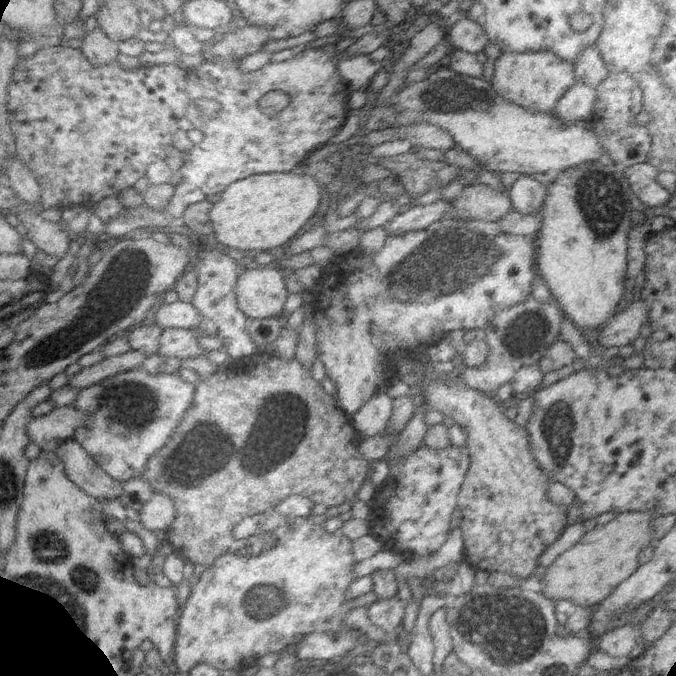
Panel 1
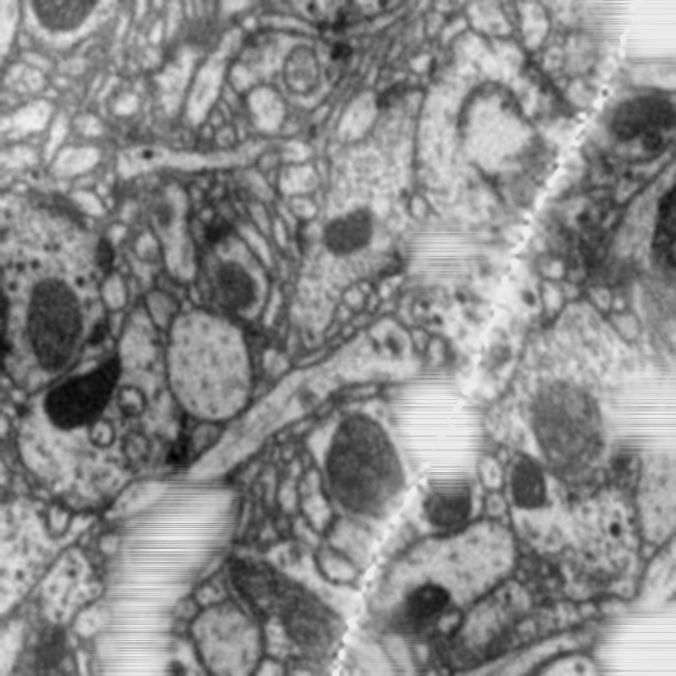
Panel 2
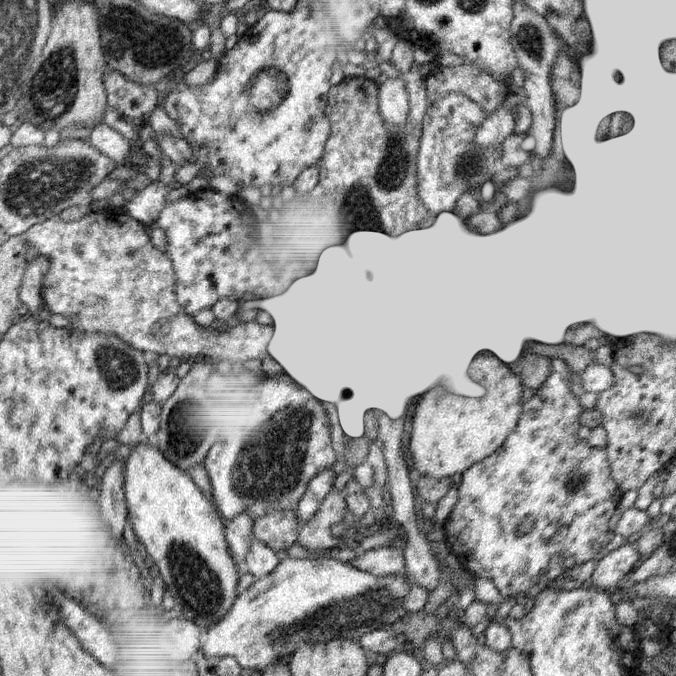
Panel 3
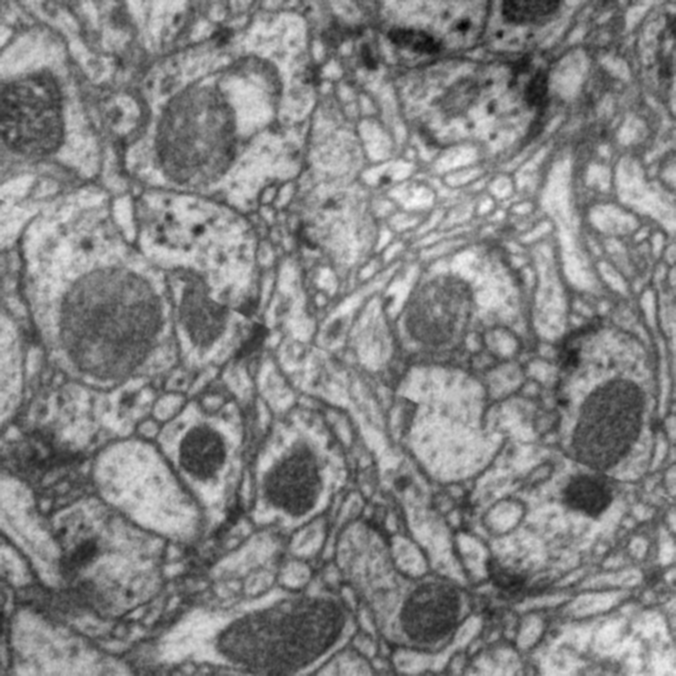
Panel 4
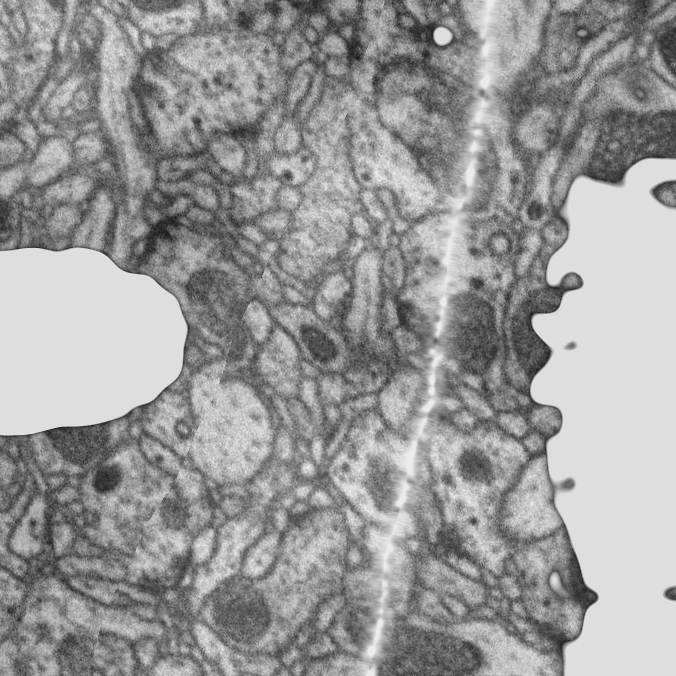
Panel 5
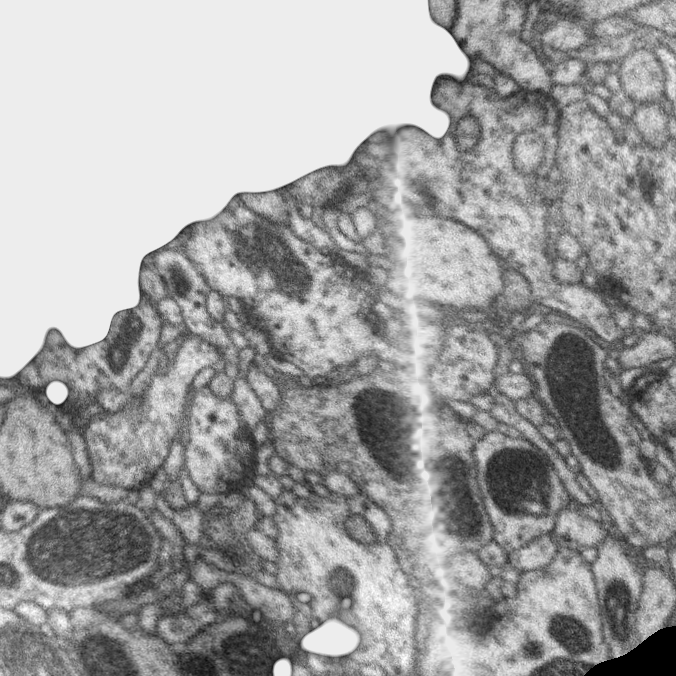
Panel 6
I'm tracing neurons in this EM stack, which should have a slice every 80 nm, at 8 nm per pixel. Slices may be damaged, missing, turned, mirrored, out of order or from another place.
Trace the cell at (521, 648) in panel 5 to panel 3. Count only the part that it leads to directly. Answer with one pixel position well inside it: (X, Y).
(307, 602)

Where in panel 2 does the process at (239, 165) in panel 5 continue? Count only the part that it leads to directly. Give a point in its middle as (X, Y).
(265, 109)

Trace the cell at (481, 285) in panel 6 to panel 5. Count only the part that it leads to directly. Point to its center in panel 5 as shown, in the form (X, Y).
(225, 425)

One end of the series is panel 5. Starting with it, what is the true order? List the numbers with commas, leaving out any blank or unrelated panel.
5, 4, 2, 3, 1, 6

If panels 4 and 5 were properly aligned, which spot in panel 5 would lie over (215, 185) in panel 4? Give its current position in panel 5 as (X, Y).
(445, 190)

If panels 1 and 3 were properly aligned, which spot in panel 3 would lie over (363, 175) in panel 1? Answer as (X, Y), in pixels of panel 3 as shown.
(398, 500)

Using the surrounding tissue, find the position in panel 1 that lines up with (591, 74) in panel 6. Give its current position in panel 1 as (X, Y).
(164, 38)

